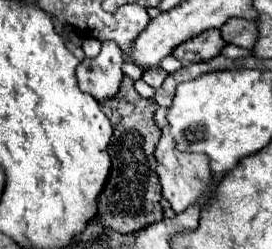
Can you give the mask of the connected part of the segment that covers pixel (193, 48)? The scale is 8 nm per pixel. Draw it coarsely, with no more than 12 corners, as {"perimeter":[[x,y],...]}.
{"perimeter":[[219,29],[181,43],[173,57],[181,65],[217,57],[225,47]]}

